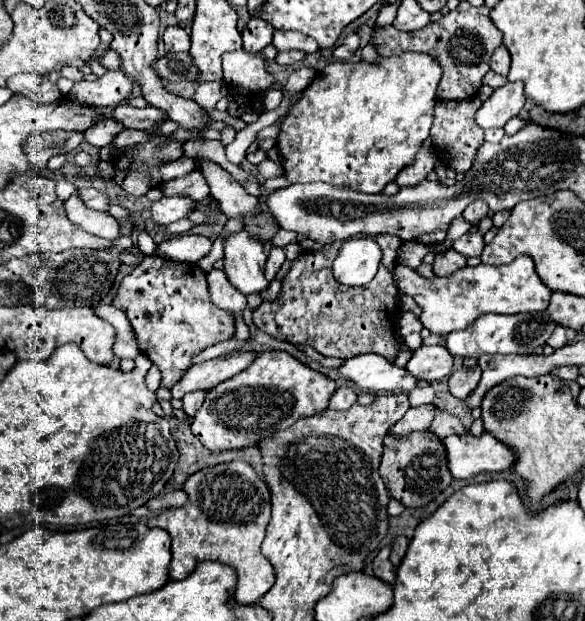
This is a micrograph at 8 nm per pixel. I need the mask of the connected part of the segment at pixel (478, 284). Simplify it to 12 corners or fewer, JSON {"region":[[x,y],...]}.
{"region":[[529,256],[421,278],[395,264],[399,290],[431,334],[481,314],[543,312],[551,290]]}

